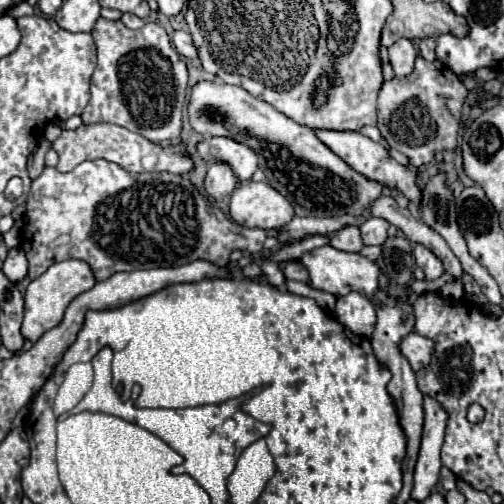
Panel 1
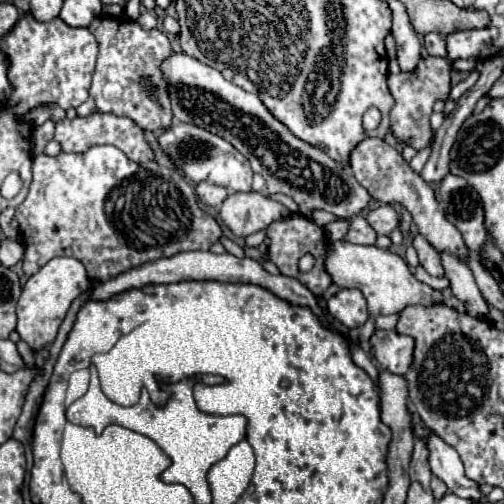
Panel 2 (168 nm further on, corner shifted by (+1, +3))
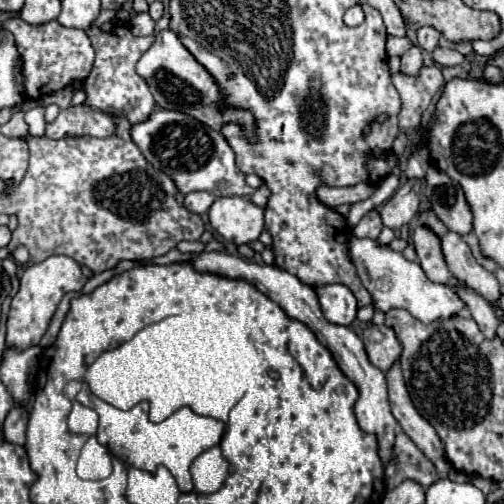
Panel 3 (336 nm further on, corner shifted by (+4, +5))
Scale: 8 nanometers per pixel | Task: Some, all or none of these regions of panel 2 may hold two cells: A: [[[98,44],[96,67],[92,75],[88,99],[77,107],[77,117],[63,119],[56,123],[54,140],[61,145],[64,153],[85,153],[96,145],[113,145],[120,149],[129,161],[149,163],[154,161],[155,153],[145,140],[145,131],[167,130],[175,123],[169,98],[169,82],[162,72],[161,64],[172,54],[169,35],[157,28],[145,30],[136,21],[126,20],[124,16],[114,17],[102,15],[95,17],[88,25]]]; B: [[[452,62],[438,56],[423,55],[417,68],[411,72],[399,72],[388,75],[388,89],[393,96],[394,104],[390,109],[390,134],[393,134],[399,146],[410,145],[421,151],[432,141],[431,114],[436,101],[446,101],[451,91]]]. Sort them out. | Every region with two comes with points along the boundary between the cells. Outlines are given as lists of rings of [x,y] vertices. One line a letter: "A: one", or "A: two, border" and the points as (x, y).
A: two, border (77, 116), (85, 116), (93, 112), (111, 112), (130, 118), (143, 132)
B: one

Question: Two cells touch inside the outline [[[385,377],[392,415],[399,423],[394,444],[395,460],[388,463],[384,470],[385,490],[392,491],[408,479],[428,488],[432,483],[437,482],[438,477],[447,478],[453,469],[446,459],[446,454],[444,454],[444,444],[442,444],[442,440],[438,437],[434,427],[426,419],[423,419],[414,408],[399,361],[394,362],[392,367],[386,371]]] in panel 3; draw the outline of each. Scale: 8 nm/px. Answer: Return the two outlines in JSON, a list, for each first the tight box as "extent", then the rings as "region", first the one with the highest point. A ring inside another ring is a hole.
[{"extent":[385,361,453,478],"region":[[[399,361],[385,373],[387,393],[392,415],[399,423],[399,428],[406,432],[412,442],[422,450],[424,455],[433,461],[436,466],[437,476],[447,478],[453,469],[444,454],[444,444],[438,437],[434,427],[423,419],[414,408],[410,394],[403,379],[403,372]]]},{"extent":[384,427,438,491],"region":[[[399,427],[396,430],[394,455],[395,460],[388,463],[384,470],[386,491],[392,491],[408,479],[425,488],[437,482],[438,476],[433,461],[430,461]]]}]

